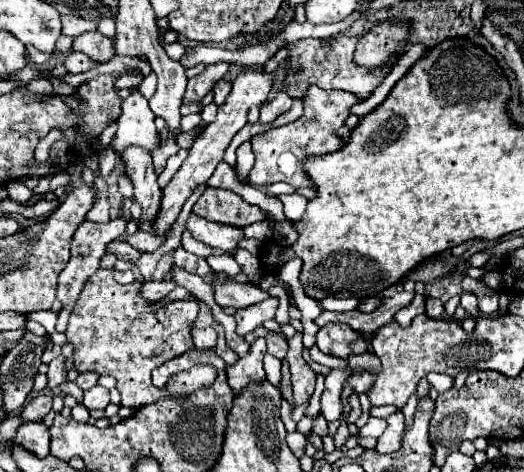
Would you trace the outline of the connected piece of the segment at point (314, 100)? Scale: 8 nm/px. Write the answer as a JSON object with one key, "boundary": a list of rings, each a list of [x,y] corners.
{"boundary":[[[309,86],[307,96],[303,98],[305,114],[299,120],[279,126],[275,130],[267,130],[252,139],[255,162],[249,172],[249,182],[253,186],[269,186],[275,182],[287,182],[297,188],[313,186],[313,182],[303,170],[303,158],[335,152],[343,146],[343,140],[337,138],[333,132],[345,124],[345,118],[349,116],[349,108],[357,102],[359,100],[351,92],[321,90],[317,86]]]}

